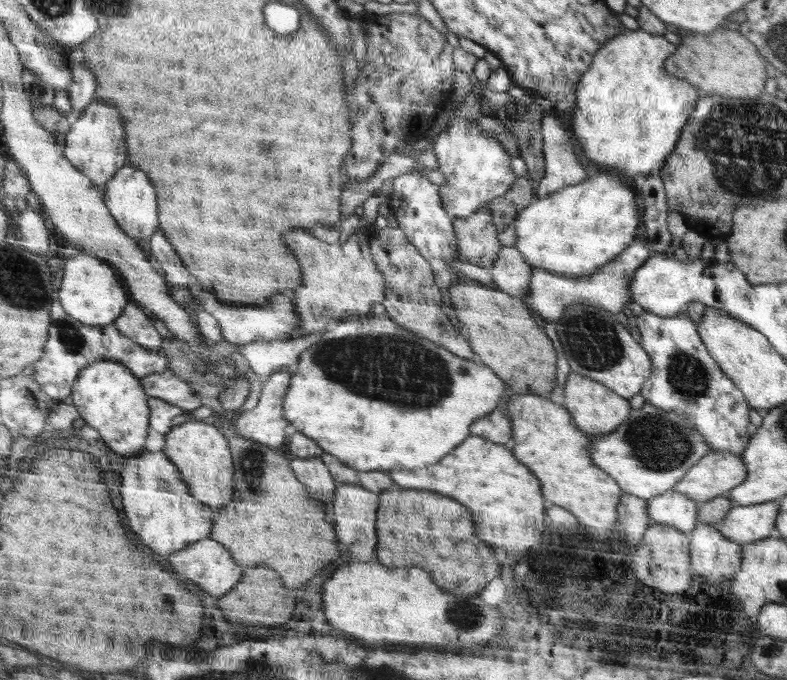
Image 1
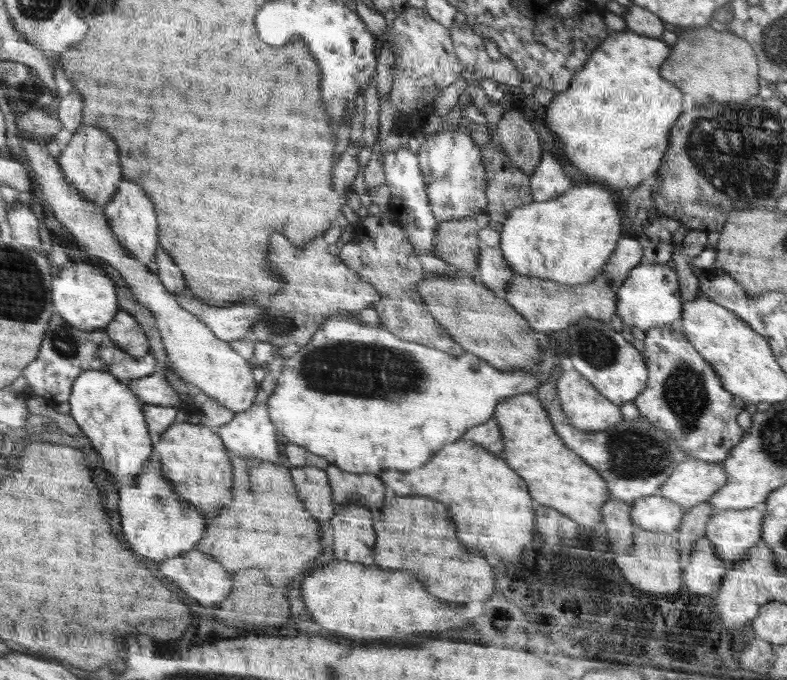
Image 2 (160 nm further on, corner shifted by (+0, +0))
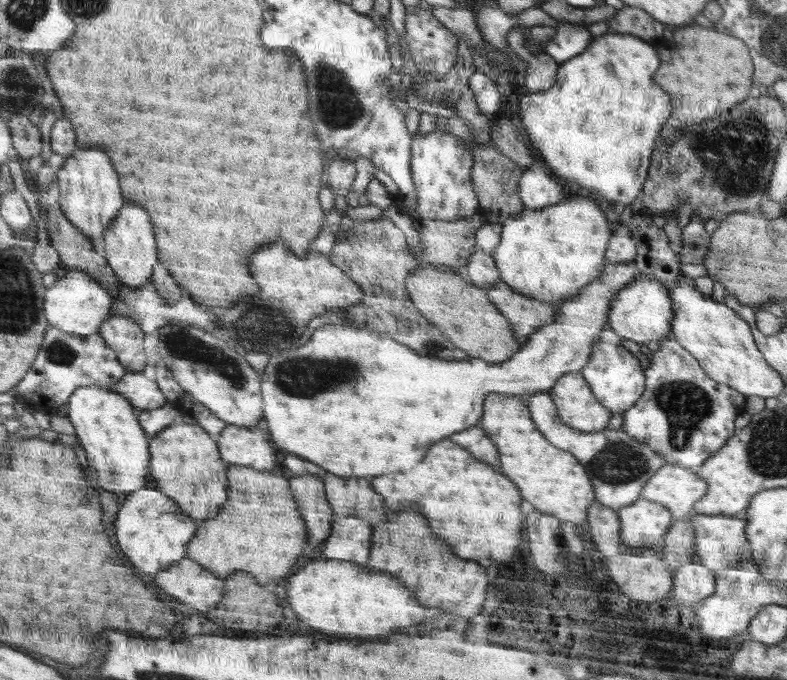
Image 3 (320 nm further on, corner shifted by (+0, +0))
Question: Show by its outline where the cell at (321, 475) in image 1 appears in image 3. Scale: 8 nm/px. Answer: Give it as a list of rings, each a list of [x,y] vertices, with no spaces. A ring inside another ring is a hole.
[[[312,474],[295,475],[290,479],[294,486],[294,498],[298,500],[298,510],[306,520],[306,530],[310,530],[310,546],[321,546],[333,532],[330,504],[324,496],[324,484]]]

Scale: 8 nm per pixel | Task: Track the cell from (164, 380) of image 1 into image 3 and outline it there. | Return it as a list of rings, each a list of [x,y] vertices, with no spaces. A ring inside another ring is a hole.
[[[128,372],[110,388],[128,398],[139,411],[157,409],[168,402],[156,381],[147,379],[142,372]]]

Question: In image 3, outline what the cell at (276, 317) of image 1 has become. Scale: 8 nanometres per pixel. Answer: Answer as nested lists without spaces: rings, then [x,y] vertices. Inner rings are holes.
[[[151,282],[132,290],[126,286],[118,289],[117,295],[111,293],[113,297],[111,316],[125,316],[132,318],[134,322],[141,325],[141,329],[146,334],[152,334],[154,330],[160,330],[163,326],[170,324],[180,324],[182,326],[194,326],[204,330],[216,330],[216,325],[220,324],[220,317],[216,311],[206,311],[196,305],[189,296],[181,296],[176,302],[168,303],[161,297],[157,287]]]

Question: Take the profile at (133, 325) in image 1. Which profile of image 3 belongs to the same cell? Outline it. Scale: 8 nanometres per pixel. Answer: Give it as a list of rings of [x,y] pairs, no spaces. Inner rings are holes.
[[[110,316],[97,332],[120,357],[130,373],[140,373],[146,366],[144,331],[141,325],[125,316]]]

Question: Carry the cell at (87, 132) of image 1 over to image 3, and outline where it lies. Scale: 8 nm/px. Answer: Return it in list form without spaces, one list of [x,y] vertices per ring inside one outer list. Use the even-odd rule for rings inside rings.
[[[98,148],[76,150],[65,160],[56,176],[60,185],[59,207],[64,216],[90,241],[102,238],[126,201],[110,158]]]

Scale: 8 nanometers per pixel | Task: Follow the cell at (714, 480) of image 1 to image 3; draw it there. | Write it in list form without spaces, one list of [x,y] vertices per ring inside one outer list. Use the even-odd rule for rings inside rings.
[[[667,464],[650,478],[644,486],[641,498],[657,502],[672,511],[672,522],[683,520],[694,513],[693,506],[708,492],[708,482],[701,478],[692,468],[684,468],[674,464]]]

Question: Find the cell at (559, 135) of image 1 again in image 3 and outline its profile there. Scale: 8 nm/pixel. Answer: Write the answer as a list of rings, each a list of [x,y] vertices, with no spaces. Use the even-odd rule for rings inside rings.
[[[536,164],[525,169],[517,188],[518,196],[526,209],[540,210],[540,206],[552,206],[562,202],[562,186],[554,180],[544,166]]]

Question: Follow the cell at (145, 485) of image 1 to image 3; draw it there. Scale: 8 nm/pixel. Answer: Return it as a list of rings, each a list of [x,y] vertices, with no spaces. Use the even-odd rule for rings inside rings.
[[[144,488],[130,494],[122,512],[118,512],[116,538],[120,550],[130,558],[130,562],[134,562],[134,566],[138,566],[140,572],[156,574],[186,557],[188,544],[196,536],[196,528],[200,528],[196,524],[200,523],[186,515],[168,495],[160,494],[156,488]]]

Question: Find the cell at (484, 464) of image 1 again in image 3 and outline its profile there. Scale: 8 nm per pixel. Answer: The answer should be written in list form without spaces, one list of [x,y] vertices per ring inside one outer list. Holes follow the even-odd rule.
[[[449,438],[446,442],[438,442],[438,446],[430,450],[430,458],[426,458],[418,470],[398,472],[396,476],[384,474],[384,478],[372,480],[372,488],[386,500],[394,500],[396,494],[392,510],[404,510],[412,502],[420,504],[422,514],[434,522],[438,536],[446,538],[460,558],[470,558],[470,561],[478,558],[506,560],[514,554],[522,540],[522,520],[518,508],[522,498],[516,486],[506,476],[490,468],[488,463],[474,458],[468,447],[462,447]]]

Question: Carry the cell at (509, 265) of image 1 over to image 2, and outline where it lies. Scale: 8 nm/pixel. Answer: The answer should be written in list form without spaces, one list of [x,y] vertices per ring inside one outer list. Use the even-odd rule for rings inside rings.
[[[482,247],[477,272],[480,272],[483,285],[495,291],[498,296],[506,292],[518,276],[508,265],[499,247]]]

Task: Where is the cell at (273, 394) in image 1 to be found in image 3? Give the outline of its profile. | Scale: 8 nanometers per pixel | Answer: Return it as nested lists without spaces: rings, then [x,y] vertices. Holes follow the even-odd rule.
[[[264,417],[253,428],[230,424],[216,441],[221,458],[231,465],[271,471],[276,464],[276,449],[272,447],[268,422]]]

